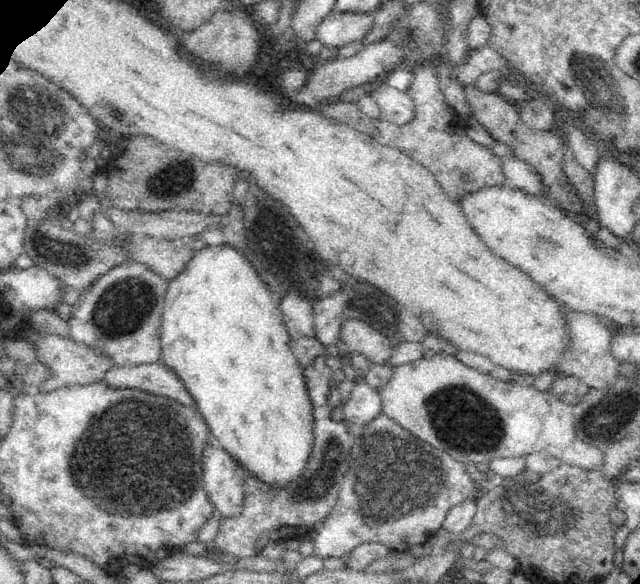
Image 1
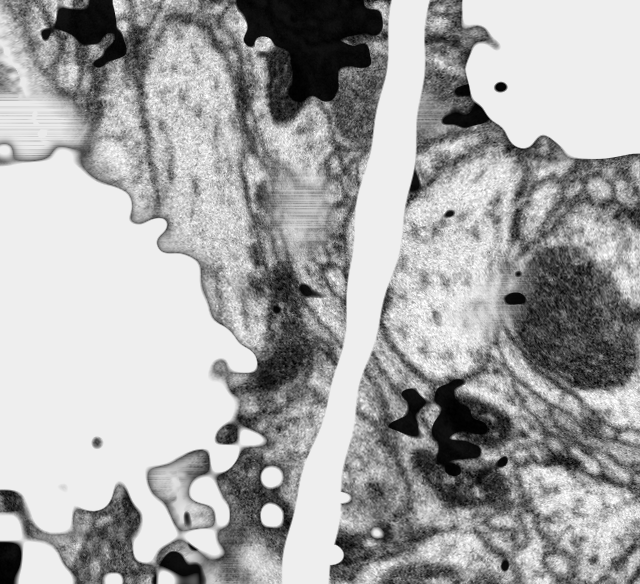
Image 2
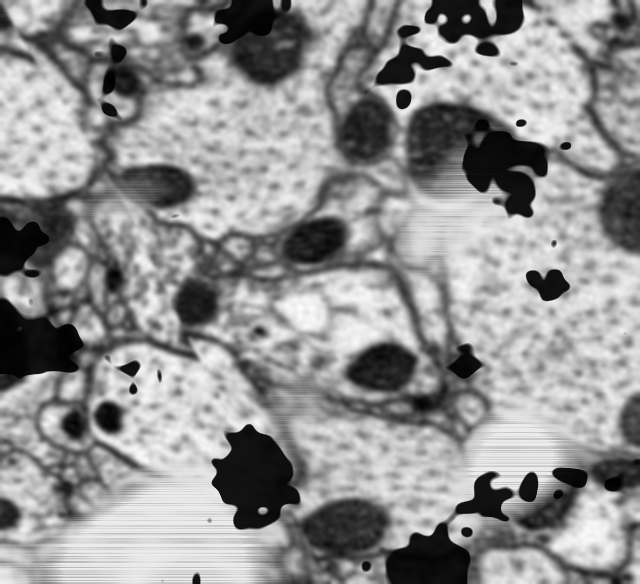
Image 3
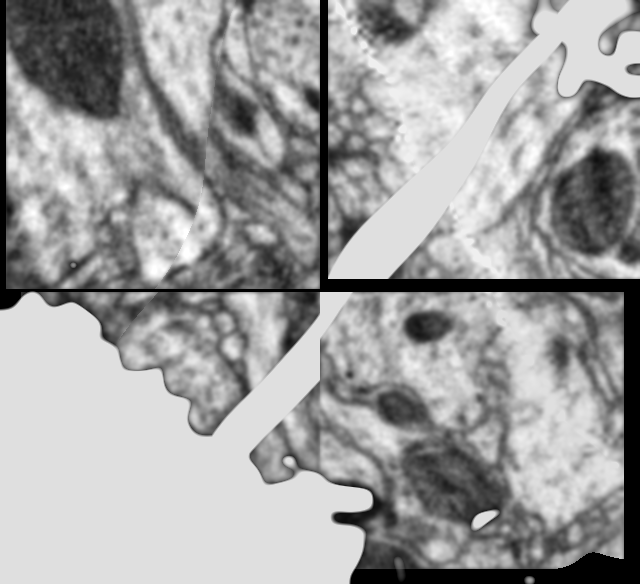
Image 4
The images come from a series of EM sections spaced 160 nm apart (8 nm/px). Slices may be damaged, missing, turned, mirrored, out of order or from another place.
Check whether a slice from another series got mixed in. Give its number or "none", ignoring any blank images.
3

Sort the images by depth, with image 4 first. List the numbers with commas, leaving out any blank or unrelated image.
4, 2, 1

